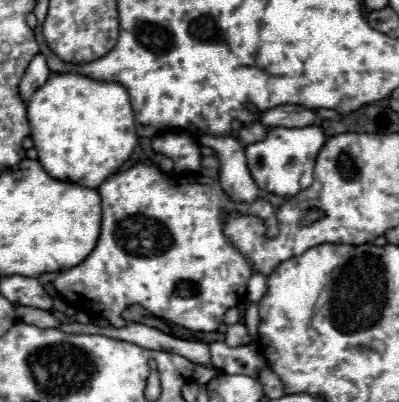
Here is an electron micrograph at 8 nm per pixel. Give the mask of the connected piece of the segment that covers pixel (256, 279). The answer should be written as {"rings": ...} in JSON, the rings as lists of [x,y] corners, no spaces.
{"rings":[[[254,274],[248,280],[248,300],[258,302],[266,292],[266,276],[264,274]]]}

